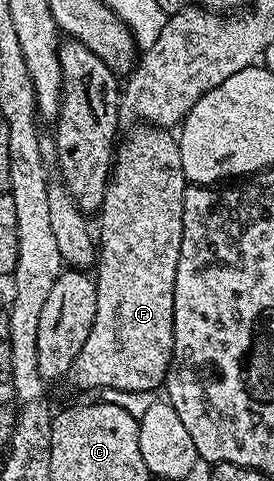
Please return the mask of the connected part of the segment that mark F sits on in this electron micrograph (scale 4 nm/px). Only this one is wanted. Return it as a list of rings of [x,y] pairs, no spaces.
[[[140,128],[140,132],[125,137],[120,148],[118,145],[113,175],[107,181],[107,193],[97,216],[97,314],[69,373],[69,380],[79,388],[155,392],[164,387],[171,368],[173,286],[177,282],[177,258],[181,258],[183,199],[189,185],[181,170],[178,139],[166,128]]]

